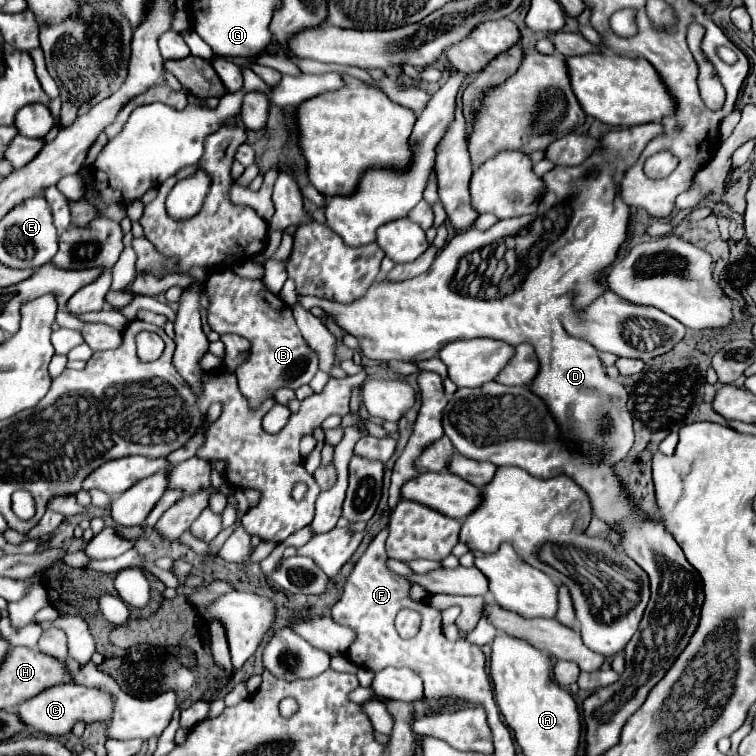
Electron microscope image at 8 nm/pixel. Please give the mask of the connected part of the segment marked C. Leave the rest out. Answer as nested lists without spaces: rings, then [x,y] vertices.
[[[74,682],[48,688],[42,694],[26,700],[26,704],[18,706],[18,714],[28,726],[42,730],[50,736],[62,736],[62,734],[72,732],[72,726],[76,722],[84,722],[84,724],[110,722],[112,710],[114,710],[114,696],[110,692],[102,688],[86,688]]]

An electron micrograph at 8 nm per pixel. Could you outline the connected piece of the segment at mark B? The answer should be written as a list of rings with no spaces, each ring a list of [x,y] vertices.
[[[216,268],[210,278],[206,280],[206,296],[210,300],[208,304],[208,324],[214,332],[218,334],[238,334],[250,340],[250,354],[248,358],[240,364],[240,368],[236,370],[238,376],[238,384],[242,394],[250,400],[252,406],[258,406],[262,400],[272,398],[272,394],[282,388],[288,386],[292,390],[300,388],[302,384],[308,384],[314,374],[318,372],[318,354],[306,344],[306,340],[302,338],[302,334],[298,332],[296,320],[292,316],[290,306],[286,306],[276,294],[272,294],[262,280],[248,280],[248,278],[240,278],[238,274],[234,274],[230,268]]]

